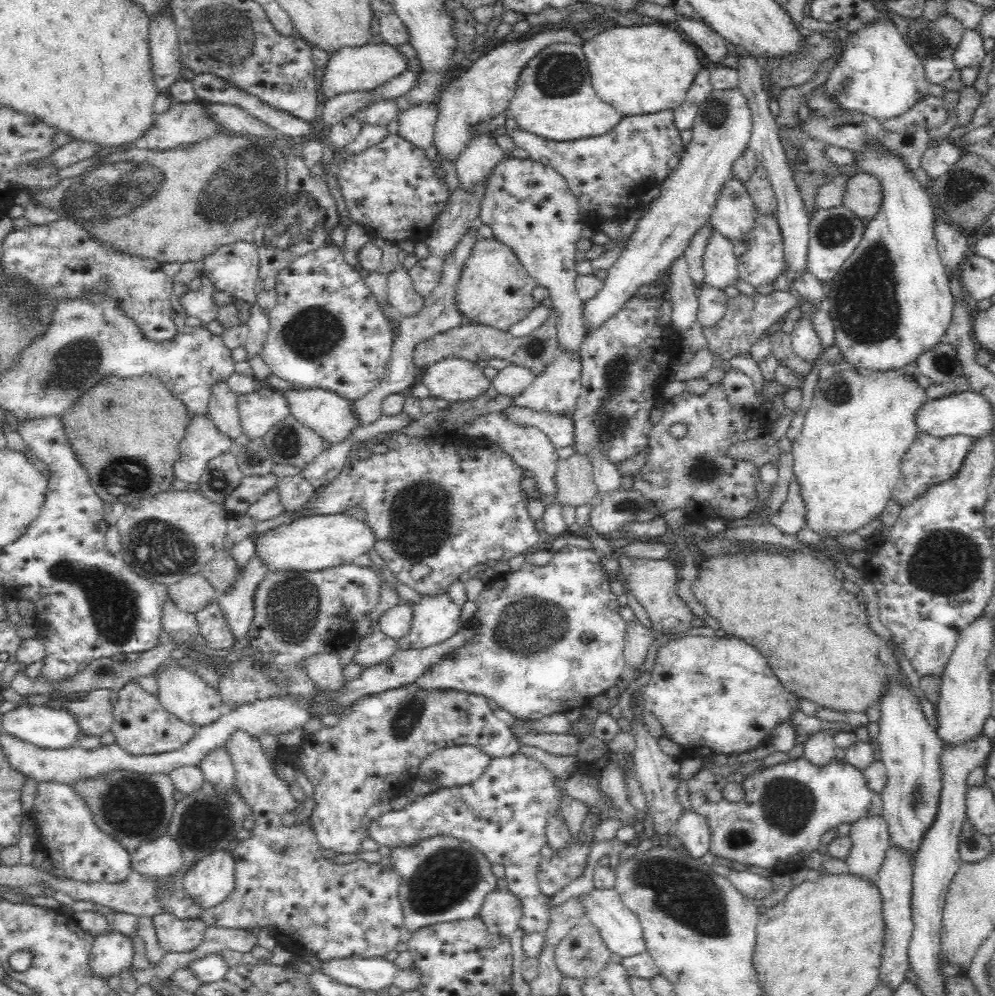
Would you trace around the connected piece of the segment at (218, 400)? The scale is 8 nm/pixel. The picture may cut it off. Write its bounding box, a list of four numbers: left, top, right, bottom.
[207,380,243,439]

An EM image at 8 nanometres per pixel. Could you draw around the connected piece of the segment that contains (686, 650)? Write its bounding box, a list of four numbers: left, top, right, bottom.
[642,636,800,757]

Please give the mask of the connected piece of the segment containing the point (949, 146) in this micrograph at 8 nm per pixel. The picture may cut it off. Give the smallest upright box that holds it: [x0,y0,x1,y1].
[921,140,962,182]

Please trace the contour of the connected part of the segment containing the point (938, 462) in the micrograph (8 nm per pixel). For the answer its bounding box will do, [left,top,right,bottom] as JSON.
[878,432,976,527]

